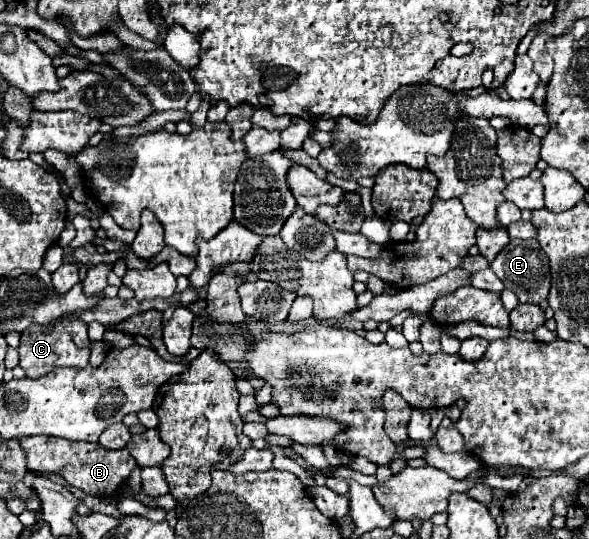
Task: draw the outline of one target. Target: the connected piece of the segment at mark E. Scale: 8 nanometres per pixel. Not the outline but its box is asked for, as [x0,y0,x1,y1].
[491,238,551,304]

